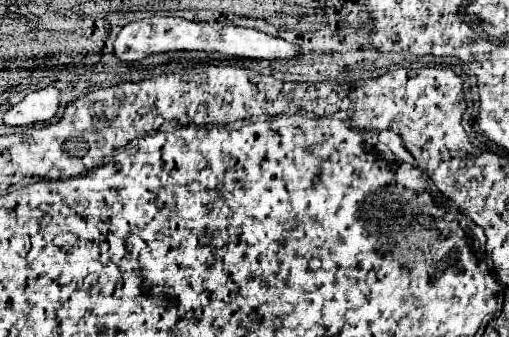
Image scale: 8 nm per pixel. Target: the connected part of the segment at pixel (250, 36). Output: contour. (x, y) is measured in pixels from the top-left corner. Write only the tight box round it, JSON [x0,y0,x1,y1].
[115,16,303,62]

